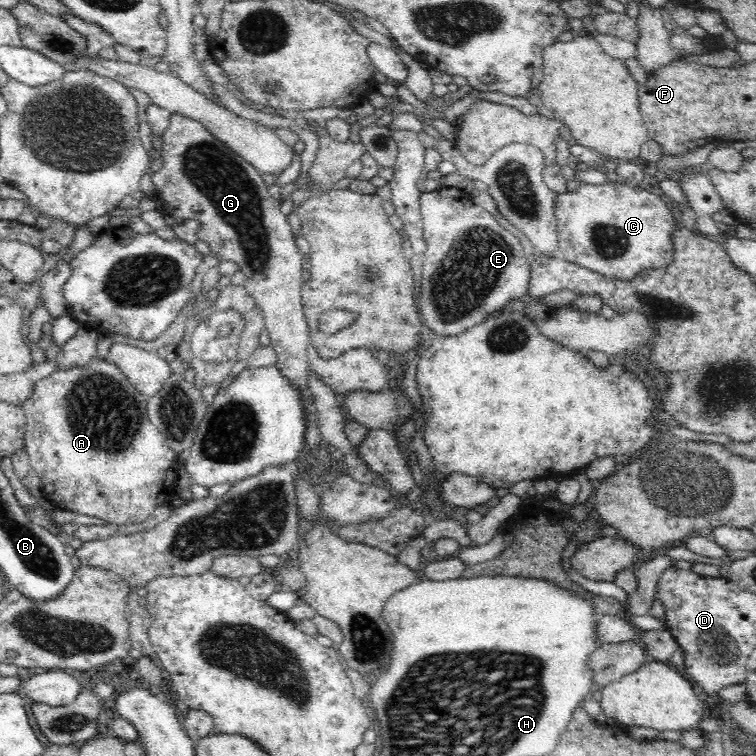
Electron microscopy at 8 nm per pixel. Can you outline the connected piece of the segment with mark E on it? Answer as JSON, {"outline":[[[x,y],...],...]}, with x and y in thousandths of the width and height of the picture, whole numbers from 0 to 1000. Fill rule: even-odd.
{"outline":[[[586,246],[570,254],[558,254],[556,275],[565,332],[558,349],[557,389],[550,405],[561,431],[578,444],[604,444],[638,429],[653,411],[669,407],[676,397],[697,394],[702,352],[693,339],[690,320],[664,300],[651,282],[632,272],[622,255],[608,246]]]}

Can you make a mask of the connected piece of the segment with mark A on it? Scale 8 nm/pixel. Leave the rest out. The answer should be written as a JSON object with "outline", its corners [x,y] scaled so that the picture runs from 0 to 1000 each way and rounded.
{"outline":[[[126,472],[111,485],[93,487],[93,489],[79,489],[67,497],[50,503],[42,521],[30,534],[34,552],[33,565],[33,594],[37,599],[40,614],[53,631],[54,653],[75,673],[94,675],[114,683],[127,683],[143,692],[155,694],[180,693],[190,690],[210,668],[224,665],[226,640],[230,630],[226,626],[228,614],[234,608],[234,601],[217,586],[217,578],[202,563],[194,544],[196,525],[190,524],[180,512],[169,505],[164,495],[149,480],[143,480],[138,475]]]}

